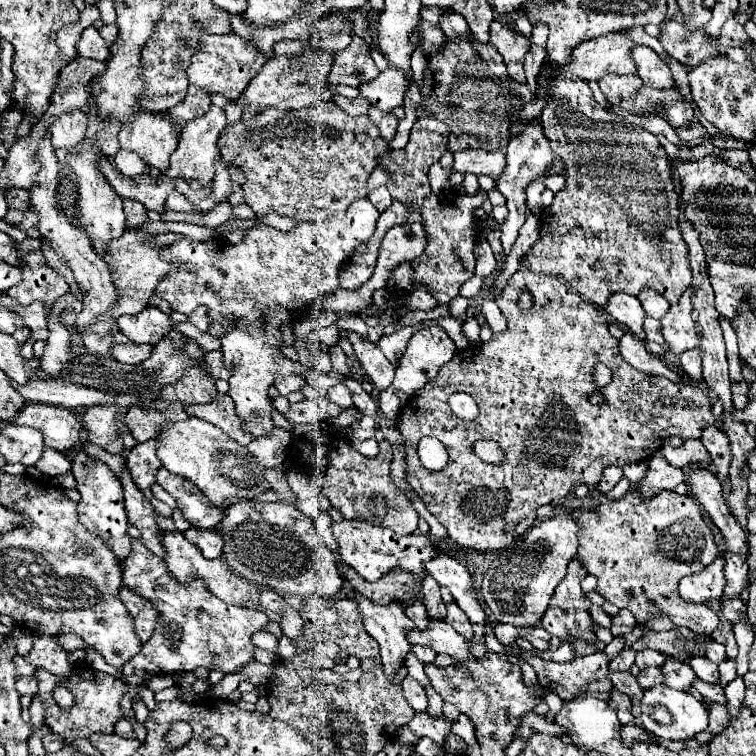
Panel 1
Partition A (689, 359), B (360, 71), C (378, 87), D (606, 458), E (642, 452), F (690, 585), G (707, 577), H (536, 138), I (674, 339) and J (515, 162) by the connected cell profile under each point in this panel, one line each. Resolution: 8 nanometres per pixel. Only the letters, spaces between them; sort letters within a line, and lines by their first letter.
A
B
C
D E
F G
H J
I

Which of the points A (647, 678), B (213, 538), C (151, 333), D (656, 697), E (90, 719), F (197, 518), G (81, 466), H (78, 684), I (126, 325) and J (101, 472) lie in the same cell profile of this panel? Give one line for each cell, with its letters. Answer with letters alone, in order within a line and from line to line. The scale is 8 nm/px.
A
B
C I
D
E H
F
G J

